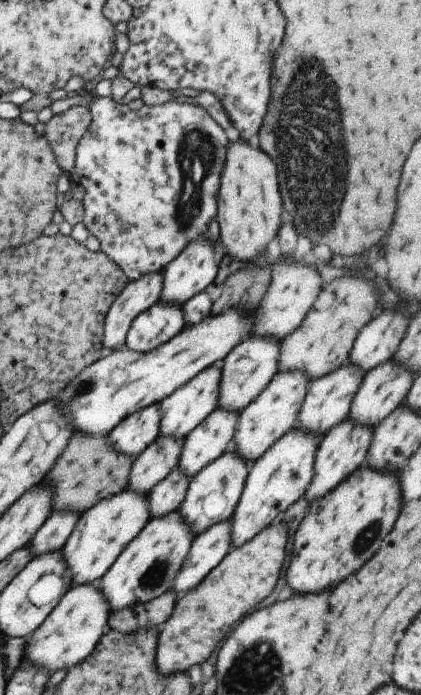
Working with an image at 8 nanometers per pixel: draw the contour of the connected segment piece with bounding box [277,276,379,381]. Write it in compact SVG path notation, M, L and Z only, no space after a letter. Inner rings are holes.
M341 276L323 285L303 322L280 342L277 372L301 370L308 381L317 380L348 361L348 353L357 334L378 312L377 290L371 280L359 276Z

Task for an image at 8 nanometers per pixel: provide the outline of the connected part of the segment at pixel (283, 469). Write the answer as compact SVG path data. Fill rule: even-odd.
M293 427L249 465L239 501L231 514L230 548L249 542L303 495L313 476L313 456L320 438L313 432L301 432Z

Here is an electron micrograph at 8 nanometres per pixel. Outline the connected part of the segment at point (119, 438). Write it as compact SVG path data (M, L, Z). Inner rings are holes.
M158 404L141 408L125 416L125 419L109 432L107 442L117 454L133 459L158 437L160 419Z

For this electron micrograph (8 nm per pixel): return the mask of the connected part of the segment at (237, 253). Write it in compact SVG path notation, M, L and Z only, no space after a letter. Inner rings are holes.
M242 140L227 144L225 166L219 176L217 190L218 243L222 251L247 264L262 254L275 236L281 224L282 202L277 186L277 174L273 162L259 150Z

